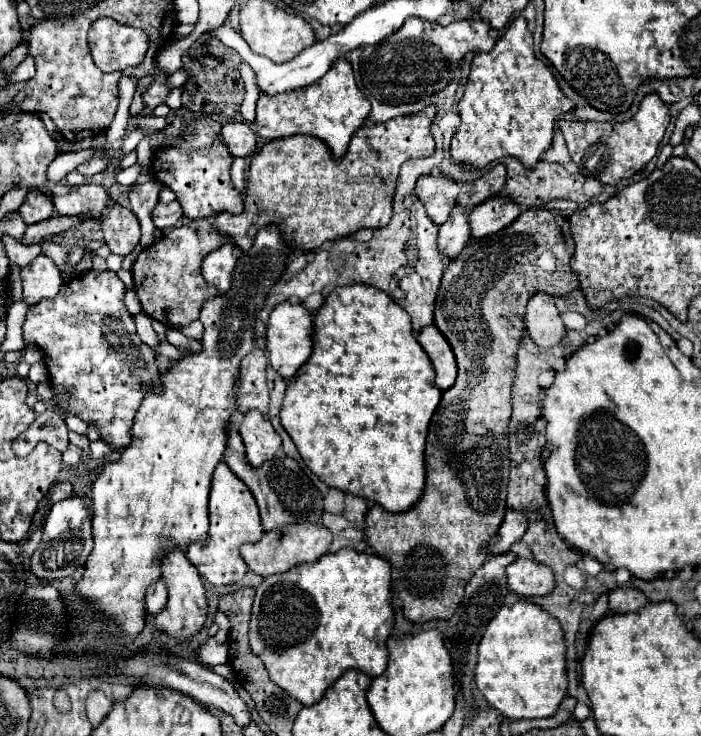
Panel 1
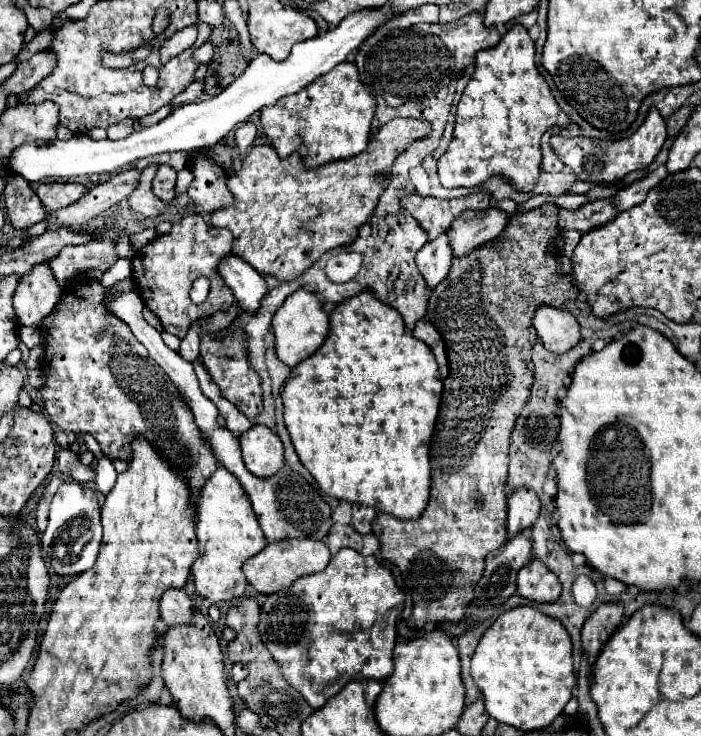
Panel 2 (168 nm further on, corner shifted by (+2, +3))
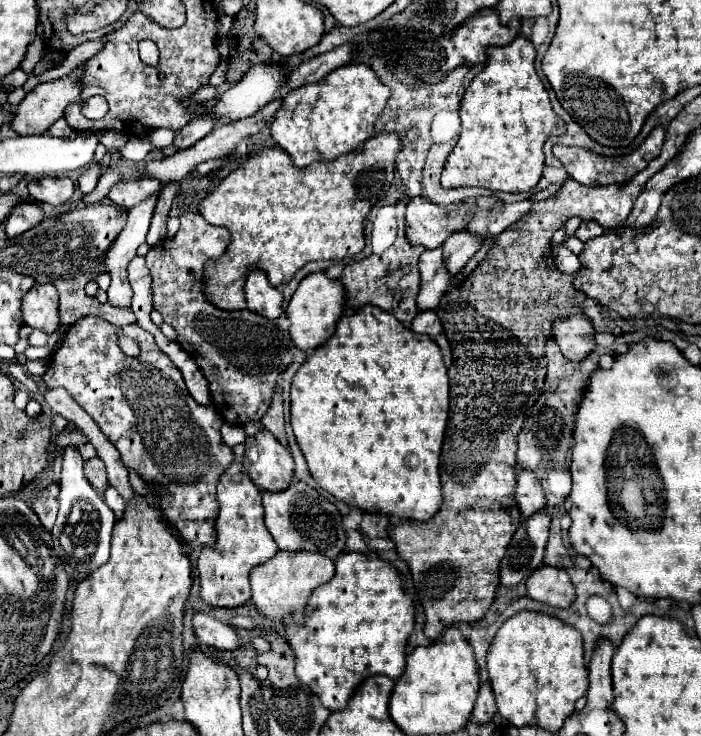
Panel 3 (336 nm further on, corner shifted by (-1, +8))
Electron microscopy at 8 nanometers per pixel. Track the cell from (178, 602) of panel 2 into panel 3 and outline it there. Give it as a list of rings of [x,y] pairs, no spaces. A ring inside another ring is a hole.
[[[204,612],[192,614],[192,628],[194,628],[194,636],[200,642],[204,642],[206,646],[212,646],[216,650],[234,650],[242,644],[236,638],[236,632],[232,626],[218,622],[216,618],[212,618]]]

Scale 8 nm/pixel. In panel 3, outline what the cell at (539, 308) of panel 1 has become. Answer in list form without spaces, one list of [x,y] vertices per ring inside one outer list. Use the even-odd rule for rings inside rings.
[[[568,316],[568,318],[556,318],[552,322],[552,336],[556,344],[560,346],[560,352],[568,360],[582,360],[586,354],[590,354],[596,346],[594,342],[594,328],[588,316]]]

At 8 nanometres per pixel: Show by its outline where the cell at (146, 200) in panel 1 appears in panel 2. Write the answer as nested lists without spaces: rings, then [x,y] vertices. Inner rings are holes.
[[[161,163],[157,169],[157,175],[153,179],[153,193],[161,201],[171,203],[175,199],[175,181],[177,181],[177,171],[171,165]]]

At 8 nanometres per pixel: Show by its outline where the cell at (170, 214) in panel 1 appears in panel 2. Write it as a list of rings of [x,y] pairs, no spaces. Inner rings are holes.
[[[150,165],[141,172],[141,183],[139,187],[131,193],[129,205],[133,211],[145,215],[145,217],[157,217],[167,209],[167,203],[157,199],[153,195],[149,180],[153,180],[158,169],[158,165]]]

